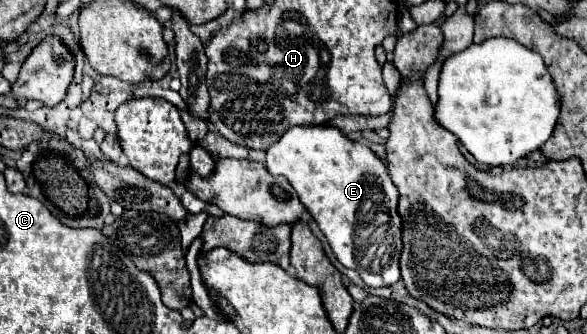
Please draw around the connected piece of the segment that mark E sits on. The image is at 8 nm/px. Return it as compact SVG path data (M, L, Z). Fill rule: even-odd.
M294 126L266 150L266 170L282 174L296 190L302 204L318 222L332 252L346 266L360 274L366 286L392 286L400 282L402 218L396 212L400 192L392 184L388 168L368 146L352 142L336 126Z

